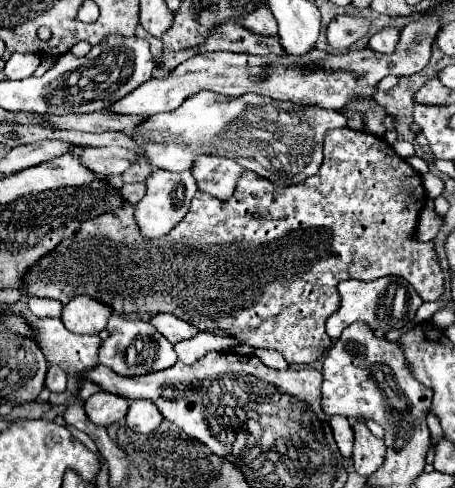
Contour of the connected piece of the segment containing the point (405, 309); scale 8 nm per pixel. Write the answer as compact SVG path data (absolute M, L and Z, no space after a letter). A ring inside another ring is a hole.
M385 276L385 278L373 280L373 282L345 280L337 286L337 290L341 296L341 308L327 320L327 334L331 340L337 340L339 334L345 330L345 326L349 326L357 320L367 322L373 330L377 330L377 328L381 328L385 332L401 330L403 326L407 326L407 322L413 322L419 306L423 304L411 286L403 284L403 280L393 278L393 276Z

